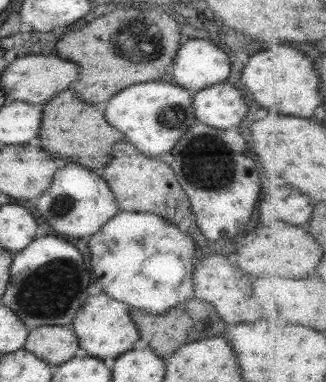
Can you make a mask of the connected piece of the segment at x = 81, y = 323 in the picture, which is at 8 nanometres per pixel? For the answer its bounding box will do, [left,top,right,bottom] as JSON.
[70,294,138,359]

